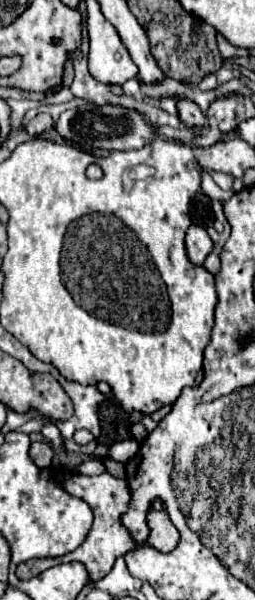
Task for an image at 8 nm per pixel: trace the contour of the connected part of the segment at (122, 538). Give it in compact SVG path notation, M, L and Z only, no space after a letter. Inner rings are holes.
M53 467L53 471L55 471L53 473L55 479L65 487L65 491L69 491L73 497L85 499L95 513L95 521L93 521L93 527L91 527L85 543L81 547L77 547L72 553L60 557L60 561L79 561L79 563L83 563L89 571L91 581L97 581L111 571L117 557L123 557L129 549L135 549L131 533L121 523L123 511L127 511L127 507L129 507L131 493L127 491L125 479L117 479L109 473L101 473L97 477L87 477L87 475L79 475L79 473L73 473L73 471L65 471L61 467Z

